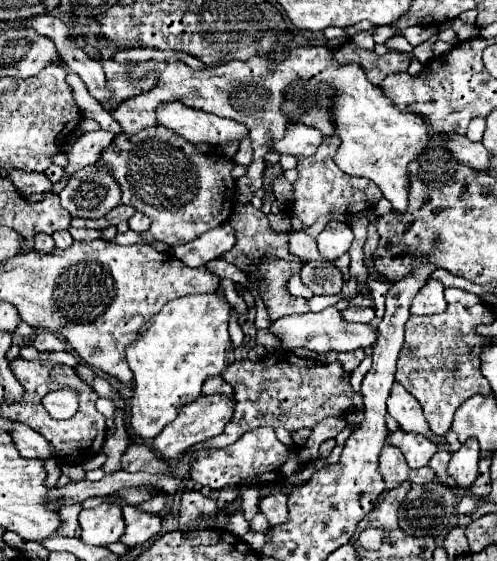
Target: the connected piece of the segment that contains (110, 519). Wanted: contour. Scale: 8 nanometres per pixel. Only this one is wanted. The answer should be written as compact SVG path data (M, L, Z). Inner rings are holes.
M102 503L94 509L80 511L80 527L82 541L88 545L108 545L120 539L124 533L122 509L114 503Z

